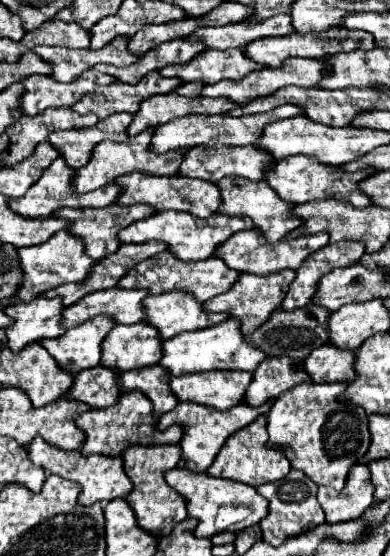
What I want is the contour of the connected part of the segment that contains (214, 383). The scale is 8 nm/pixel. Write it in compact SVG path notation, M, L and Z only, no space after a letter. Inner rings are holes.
M216 371L172 377L170 389L178 401L192 401L216 411L226 411L244 399L252 373Z

